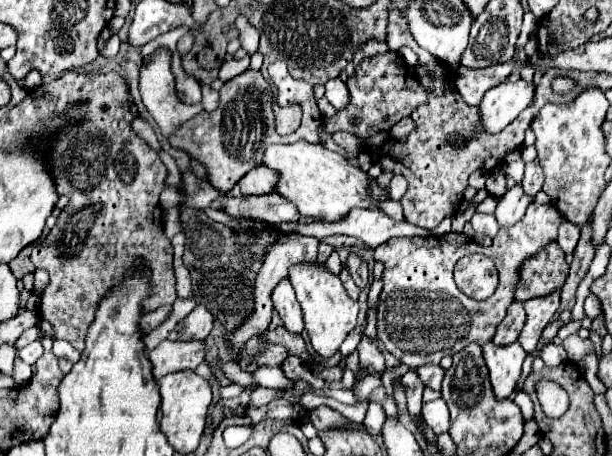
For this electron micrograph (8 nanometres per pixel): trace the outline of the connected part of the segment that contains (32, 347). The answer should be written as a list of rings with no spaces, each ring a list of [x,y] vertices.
[[[39,341],[29,343],[29,345],[21,347],[21,349],[17,349],[17,357],[25,359],[25,361],[37,361],[41,355],[43,355],[43,347],[41,347]]]

